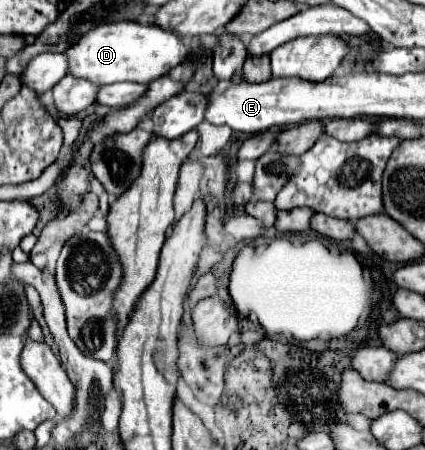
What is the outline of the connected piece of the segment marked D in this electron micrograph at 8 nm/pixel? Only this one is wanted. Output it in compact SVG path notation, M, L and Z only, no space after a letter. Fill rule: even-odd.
M122 20L112 24L98 24L96 28L82 34L80 42L72 44L64 54L68 58L68 74L74 78L82 78L98 86L114 82L148 84L150 80L156 80L156 76L164 76L170 68L184 62L188 48L178 34L166 32L158 26L144 26L132 20Z

